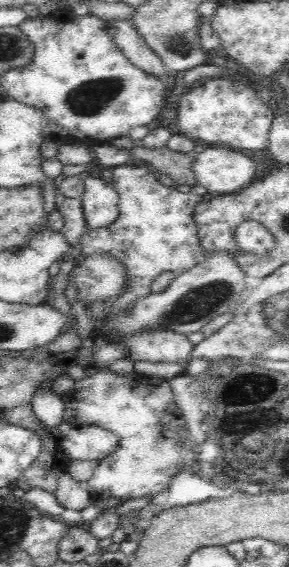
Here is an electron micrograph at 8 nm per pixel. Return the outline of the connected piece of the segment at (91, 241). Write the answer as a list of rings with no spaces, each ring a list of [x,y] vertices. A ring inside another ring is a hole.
[[[139,163],[120,165],[113,168],[111,185],[117,192],[119,216],[116,222],[96,230],[85,232],[80,238],[82,255],[108,253],[120,258],[128,269],[128,292],[116,302],[94,304],[93,318],[98,320],[108,311],[117,311],[131,305],[137,298],[146,296],[151,290],[152,281],[166,270],[188,270],[198,264],[203,255],[200,253],[199,238],[192,208],[202,201],[202,195],[181,192],[173,186],[159,181],[157,174]]]

